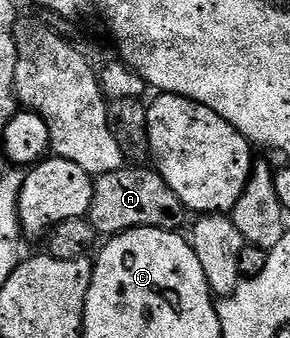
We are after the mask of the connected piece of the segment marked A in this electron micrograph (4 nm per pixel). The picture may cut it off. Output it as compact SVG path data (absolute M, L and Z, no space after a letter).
M125 167L118 171L101 173L94 181L94 199L88 208L88 220L97 234L115 235L127 229L170 229L181 228L186 210L184 204L170 191L155 168Z

